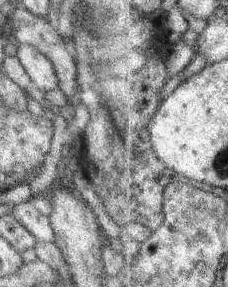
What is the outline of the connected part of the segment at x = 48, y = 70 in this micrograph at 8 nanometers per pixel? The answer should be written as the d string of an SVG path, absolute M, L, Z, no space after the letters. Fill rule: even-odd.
M16 43L17 52L16 57L31 83L42 92L54 91L58 88L59 82L54 70L54 65L50 63L48 57L44 57L36 47L24 43Z

